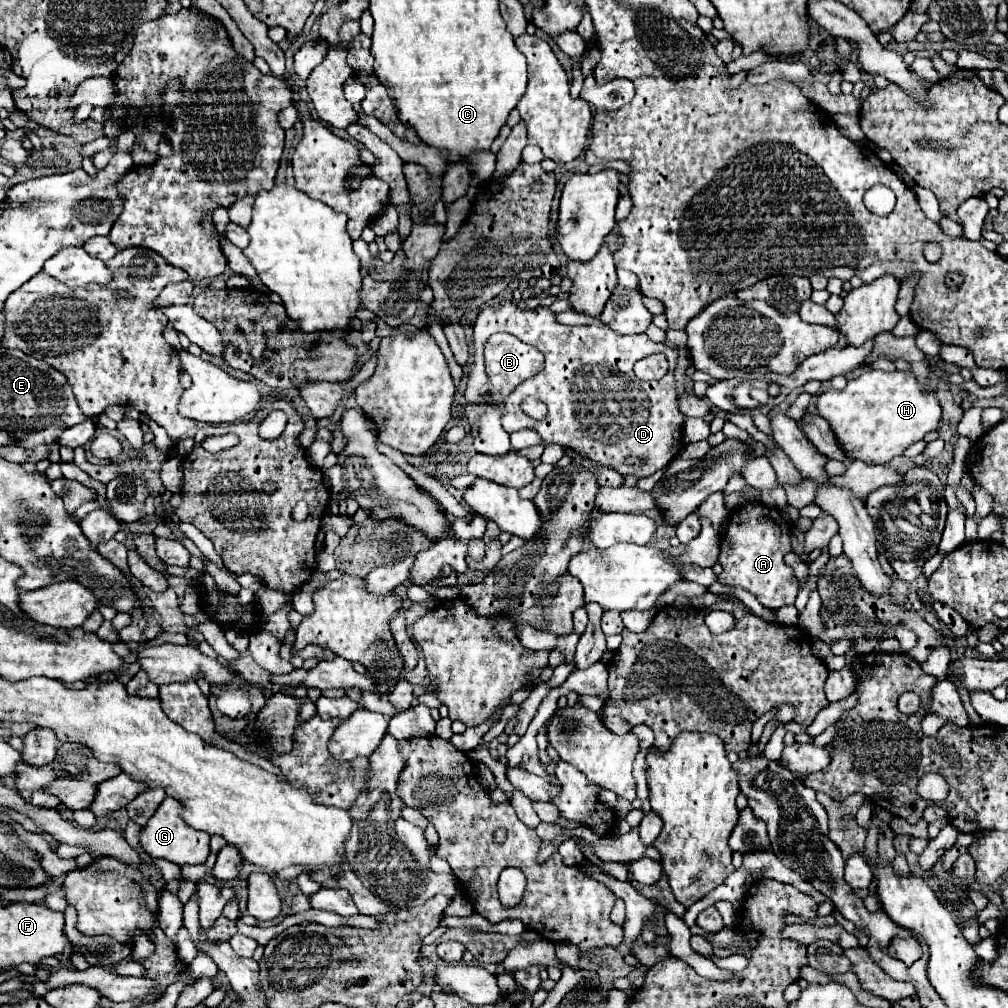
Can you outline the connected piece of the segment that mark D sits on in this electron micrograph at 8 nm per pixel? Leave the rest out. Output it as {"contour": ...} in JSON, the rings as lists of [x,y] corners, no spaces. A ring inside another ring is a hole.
{"contour":[[[502,301],[500,305],[490,305],[480,311],[480,315],[474,323],[474,345],[472,347],[474,347],[474,365],[470,367],[470,375],[466,379],[464,397],[468,403],[476,403],[476,405],[502,405],[502,427],[508,433],[514,433],[514,431],[520,431],[526,427],[536,429],[544,441],[570,447],[572,451],[576,451],[582,457],[588,457],[604,467],[610,467],[610,469],[618,471],[620,475],[634,475],[636,479],[654,475],[658,469],[666,467],[682,451],[680,429],[682,429],[684,417],[676,407],[676,383],[674,383],[674,369],[676,369],[678,351],[666,343],[652,343],[648,339],[648,335],[618,335],[608,327],[560,325],[560,323],[556,323],[554,313],[548,307],[530,311],[530,309],[520,309],[512,301]],[[498,331],[516,335],[520,341],[538,347],[546,355],[546,367],[536,377],[530,377],[524,383],[520,383],[502,403],[494,401],[490,397],[490,381],[488,381],[488,375],[484,369],[484,345],[490,339],[490,335],[494,335]],[[652,353],[664,353],[670,363],[670,369],[660,381],[640,381],[634,375],[632,367],[636,361],[640,361],[642,357],[648,357]],[[528,395],[536,397],[548,405],[548,415],[544,421],[536,423],[520,409],[520,401]],[[628,455],[644,457],[646,465],[642,465],[642,467],[626,465],[624,459]]]}

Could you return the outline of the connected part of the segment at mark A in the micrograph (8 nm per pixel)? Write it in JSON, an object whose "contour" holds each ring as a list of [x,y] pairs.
{"contour":[[[754,501],[754,505],[746,505],[746,509],[738,509],[738,513],[732,513],[724,535],[720,537],[722,573],[718,575],[718,581],[744,587],[764,607],[770,609],[794,605],[800,587],[792,567],[788,567],[784,561],[784,555],[792,551],[790,525],[792,523],[778,509],[766,507],[760,501]]]}

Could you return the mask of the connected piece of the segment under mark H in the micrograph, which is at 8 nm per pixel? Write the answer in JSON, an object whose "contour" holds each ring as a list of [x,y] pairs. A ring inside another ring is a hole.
{"contour":[[[864,371],[860,377],[850,379],[844,391],[828,389],[816,397],[818,415],[830,421],[838,445],[846,449],[850,459],[860,459],[866,463],[886,465],[896,455],[924,439],[928,431],[938,429],[942,409],[936,399],[936,393],[922,393],[916,377],[908,371]]]}

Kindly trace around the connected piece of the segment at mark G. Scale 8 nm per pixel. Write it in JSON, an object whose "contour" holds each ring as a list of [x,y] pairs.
{"contour":[[[166,797],[162,801],[162,805],[158,807],[158,811],[154,813],[154,817],[142,827],[138,839],[140,839],[140,847],[144,853],[148,853],[152,859],[166,859],[172,861],[176,865],[200,865],[208,859],[210,849],[208,849],[208,841],[210,835],[192,829],[190,825],[184,823],[184,819],[180,817],[182,805],[170,797]]]}

